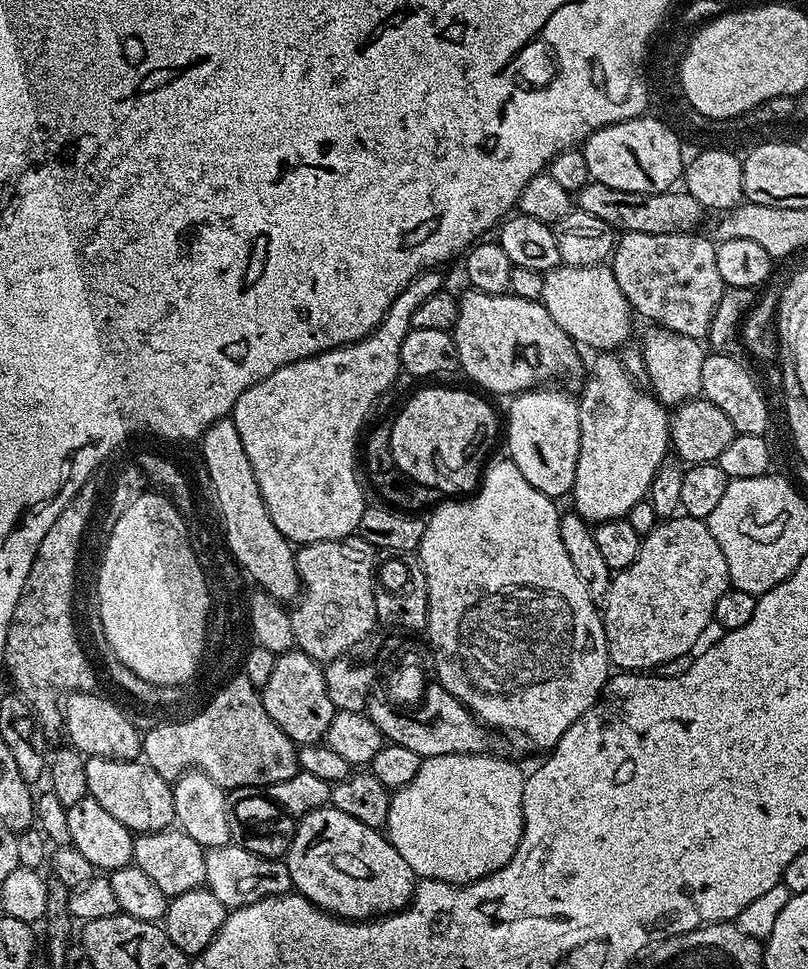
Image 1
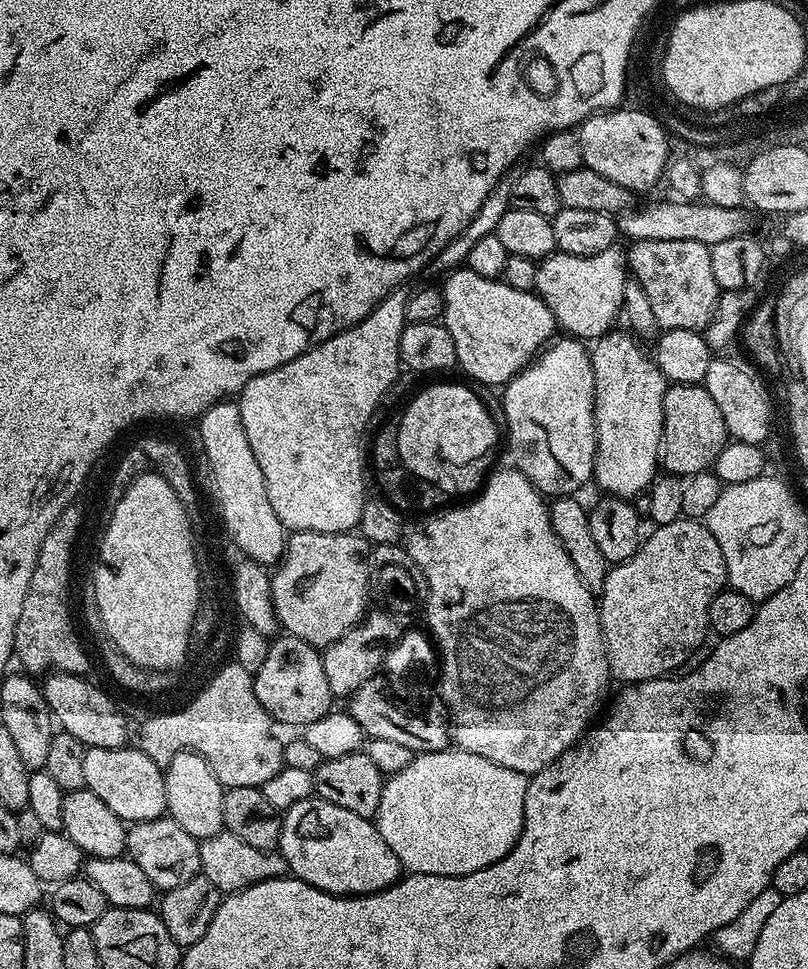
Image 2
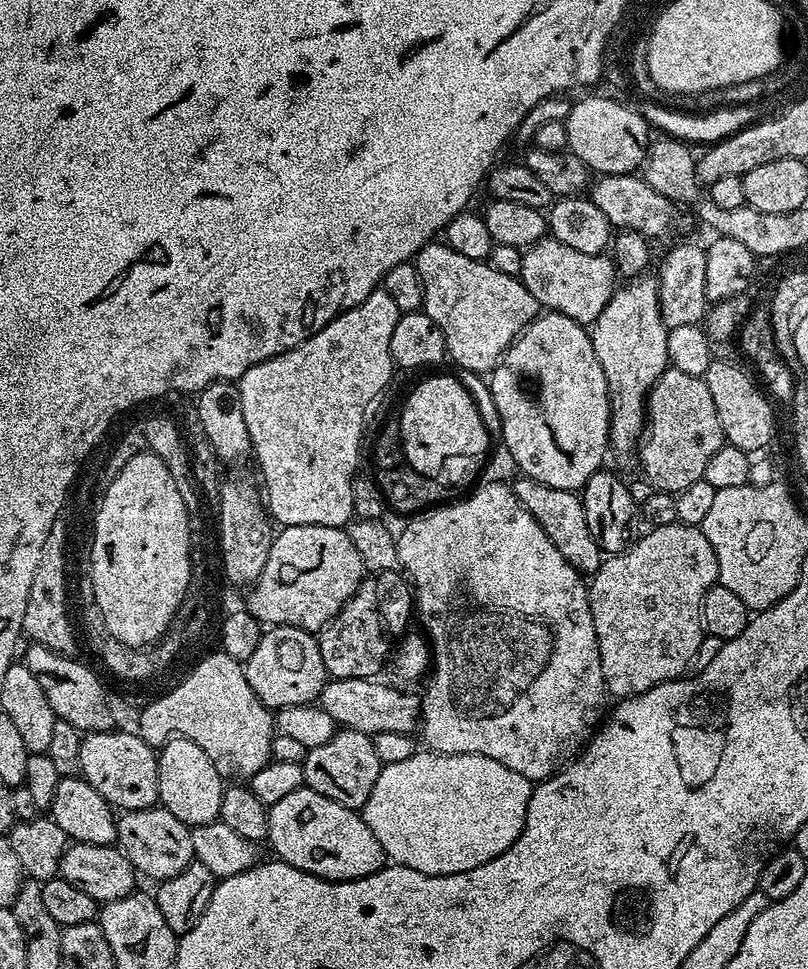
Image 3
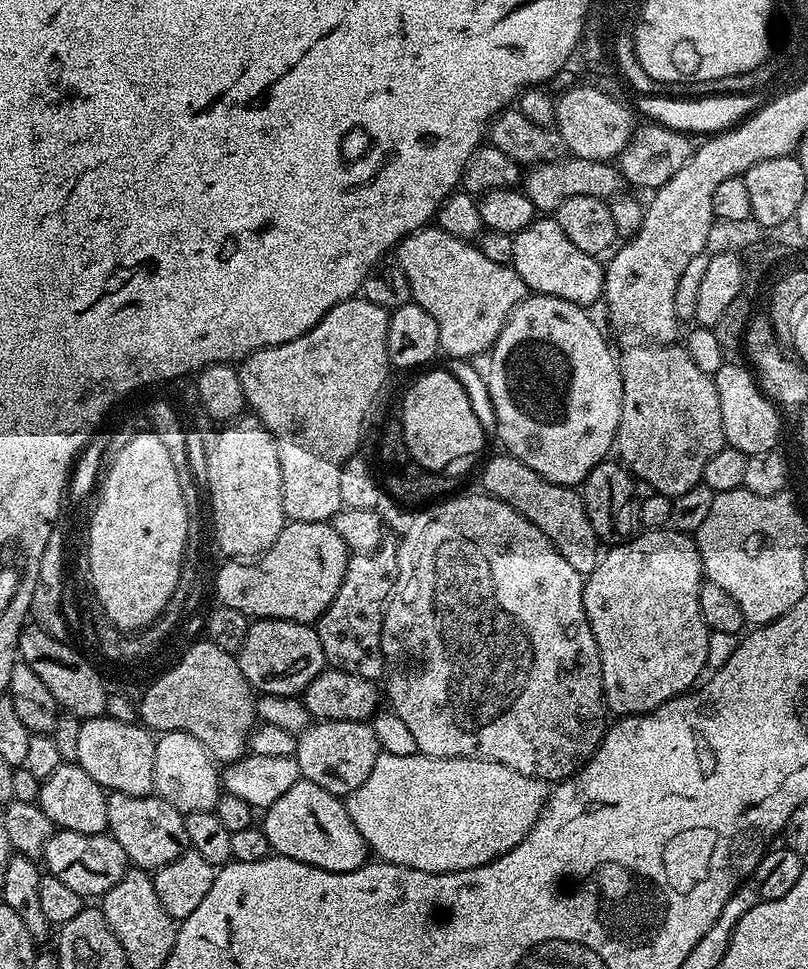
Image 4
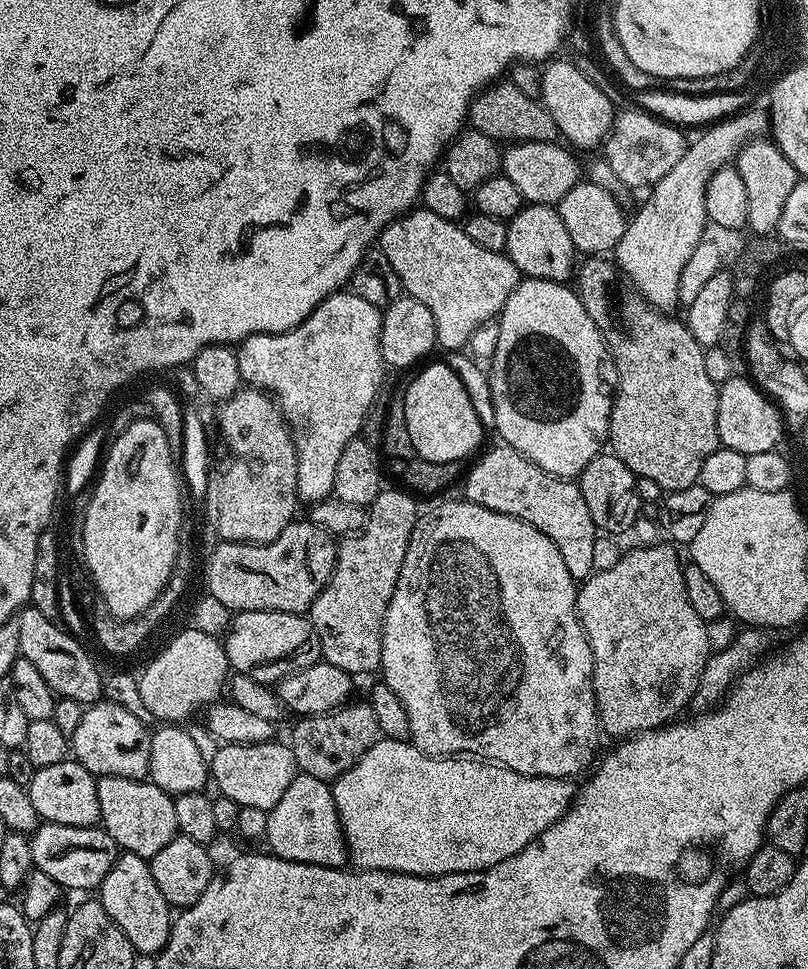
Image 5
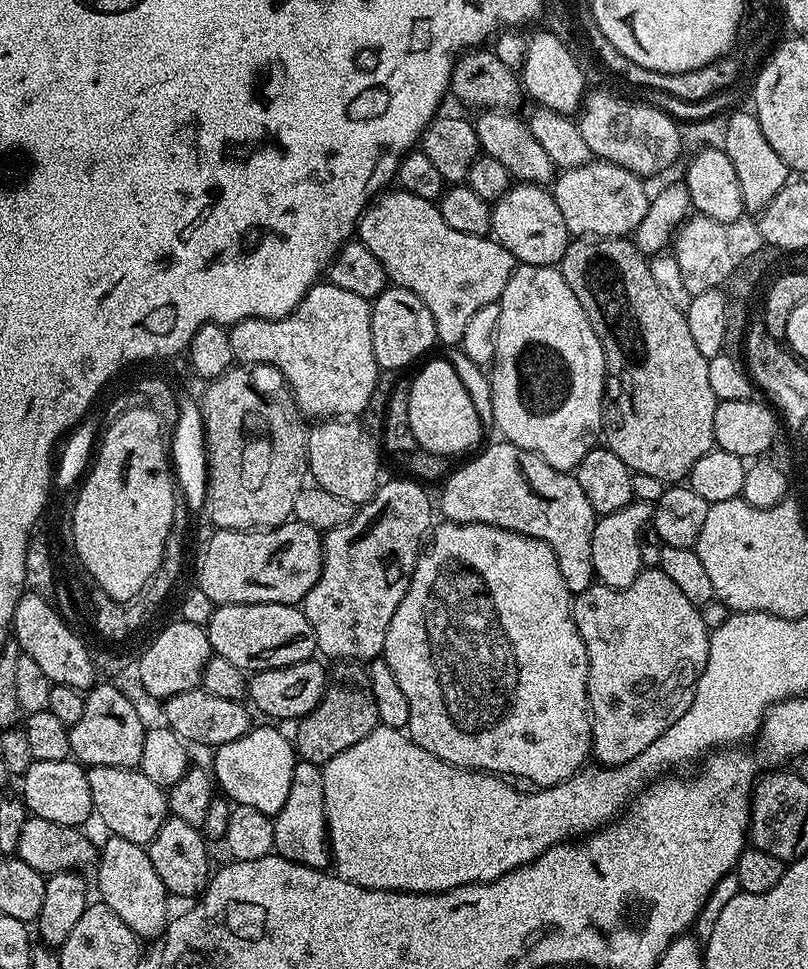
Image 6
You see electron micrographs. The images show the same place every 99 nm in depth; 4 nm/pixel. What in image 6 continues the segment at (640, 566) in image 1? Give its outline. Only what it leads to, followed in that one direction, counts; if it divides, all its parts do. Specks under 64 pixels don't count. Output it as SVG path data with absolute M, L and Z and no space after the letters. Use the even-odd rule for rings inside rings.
M645 567L630 586L624 589L609 588L601 582L593 583L592 587L587 588L579 593L572 601L572 617L576 623L578 634L582 638L582 642L588 651L588 709L592 712L592 752L594 753L601 765L619 766L628 763L629 759L638 754L642 754L645 748L650 746L652 740L657 740L661 732L665 732L668 725L676 721L677 716L682 715L685 708L690 706L692 701L692 691L696 688L696 683L700 677L700 670L706 666L706 658L708 657L708 637L709 629L703 628L704 624L700 621L699 611L694 610L694 605L690 602L690 598L686 598L682 594L682 590L678 590L674 586L674 582L670 578L666 578L666 574L660 572L659 567Z

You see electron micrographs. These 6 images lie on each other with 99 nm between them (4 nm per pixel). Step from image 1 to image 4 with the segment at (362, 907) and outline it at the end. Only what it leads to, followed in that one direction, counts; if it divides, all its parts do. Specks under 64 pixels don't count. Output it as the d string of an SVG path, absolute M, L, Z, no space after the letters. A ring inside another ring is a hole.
M300 779L263 813L264 836L273 853L298 862L306 862L327 872L358 870L369 859L368 843L358 834L358 826L348 813L341 797L314 786L314 782Z

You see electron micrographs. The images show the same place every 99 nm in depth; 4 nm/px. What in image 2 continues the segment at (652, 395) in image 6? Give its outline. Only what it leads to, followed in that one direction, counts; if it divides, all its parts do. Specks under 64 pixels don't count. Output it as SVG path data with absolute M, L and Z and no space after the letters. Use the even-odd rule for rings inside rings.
M672 384L664 396L664 425L660 439L660 464L665 473L681 478L690 474L707 472L713 467L718 454L729 443L730 437L726 430L726 422L722 422L722 414L714 403L714 398L699 384Z

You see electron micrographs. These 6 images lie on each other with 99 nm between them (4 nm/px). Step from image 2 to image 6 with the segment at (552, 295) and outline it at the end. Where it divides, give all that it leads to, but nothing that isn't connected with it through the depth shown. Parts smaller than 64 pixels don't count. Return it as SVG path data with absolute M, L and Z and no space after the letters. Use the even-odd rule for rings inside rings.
M513 183L501 200L492 204L491 235L522 264L538 266L559 265L566 254L570 233L562 214L558 214L558 202L547 187L539 184Z

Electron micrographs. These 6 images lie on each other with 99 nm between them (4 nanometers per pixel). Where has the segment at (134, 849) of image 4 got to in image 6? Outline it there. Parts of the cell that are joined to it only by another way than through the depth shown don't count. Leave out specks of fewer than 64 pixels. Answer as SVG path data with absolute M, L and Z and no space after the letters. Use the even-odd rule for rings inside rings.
M91 766L87 773L95 819L100 819L109 828L107 831L111 835L126 838L126 842L147 846L154 834L162 830L170 815L165 789L150 782L150 778L146 778L146 774L136 768Z

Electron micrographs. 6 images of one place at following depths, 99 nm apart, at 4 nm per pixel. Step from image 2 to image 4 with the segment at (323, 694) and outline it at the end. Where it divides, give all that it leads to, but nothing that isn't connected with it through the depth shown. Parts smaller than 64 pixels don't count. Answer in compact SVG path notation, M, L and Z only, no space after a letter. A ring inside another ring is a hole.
M257 620L248 625L248 633L238 653L240 669L249 686L265 696L300 696L320 672L325 671L326 661L322 642L312 624L299 624L289 620Z

